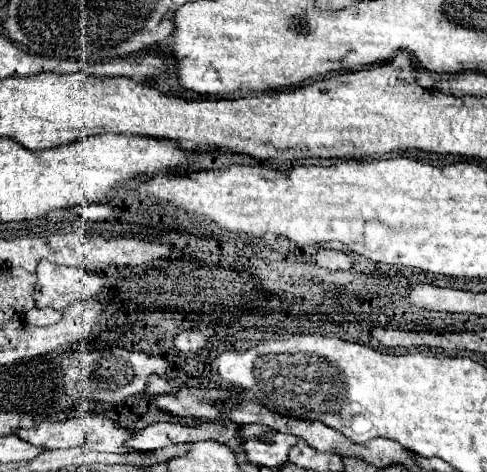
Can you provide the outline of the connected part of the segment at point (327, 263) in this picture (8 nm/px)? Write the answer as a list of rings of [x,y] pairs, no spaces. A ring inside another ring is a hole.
[[[318,250],[316,264],[328,270],[350,270],[354,260],[352,256],[340,252],[340,250]]]

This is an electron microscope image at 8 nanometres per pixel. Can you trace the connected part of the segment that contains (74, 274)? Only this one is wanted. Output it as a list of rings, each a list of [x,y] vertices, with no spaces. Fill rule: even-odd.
[[[42,260],[36,268],[38,290],[34,292],[40,308],[54,308],[64,312],[68,306],[80,300],[96,296],[104,288],[104,280],[78,266],[58,266]]]

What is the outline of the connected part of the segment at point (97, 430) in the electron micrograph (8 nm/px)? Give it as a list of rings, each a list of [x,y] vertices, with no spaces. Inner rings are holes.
[[[86,414],[86,416],[78,416],[66,422],[42,422],[32,430],[16,430],[16,436],[34,444],[34,446],[42,446],[46,450],[56,450],[56,448],[72,448],[72,446],[84,446],[90,450],[98,450],[98,452],[126,452],[128,446],[126,442],[130,440],[134,432],[122,428],[118,422],[102,416],[102,414]]]

